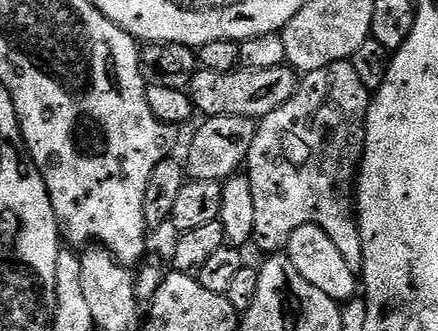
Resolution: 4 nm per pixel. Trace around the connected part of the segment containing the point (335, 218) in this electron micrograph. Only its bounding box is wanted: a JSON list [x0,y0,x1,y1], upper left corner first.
[245,61,372,277]

